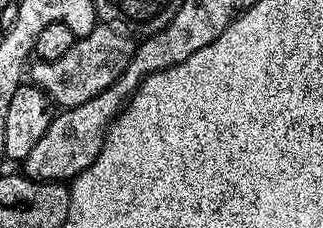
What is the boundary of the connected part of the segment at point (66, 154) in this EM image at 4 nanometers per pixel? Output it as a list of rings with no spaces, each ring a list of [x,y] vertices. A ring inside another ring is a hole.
[[[132,54],[128,66],[112,86],[78,107],[63,109],[60,115],[57,113],[51,119],[44,137],[36,142],[35,149],[22,162],[25,175],[33,180],[60,182],[72,180],[85,169],[90,168],[98,160],[108,140],[111,120],[123,111],[118,100],[128,102],[128,99],[122,96],[122,92],[126,92],[130,84],[141,87],[143,81],[138,76],[138,72],[145,72],[149,76],[146,68],[142,68],[142,56]]]

